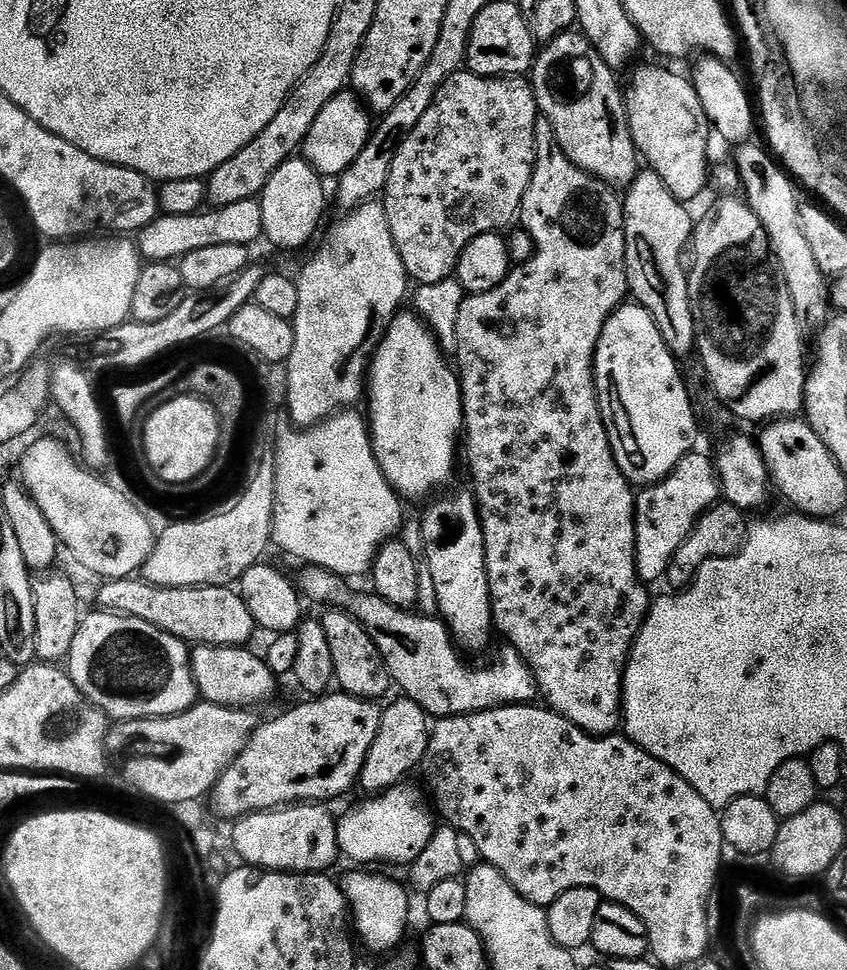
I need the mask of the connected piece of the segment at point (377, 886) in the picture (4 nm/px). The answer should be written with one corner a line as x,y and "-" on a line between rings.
352,870
345,880
342,880
343,896
348,903
350,913
350,924
360,935
360,940
372,952
391,953
393,948
397,948
405,939
404,931
408,928
408,892
409,889
398,884
394,880
390,880
386,876
375,876
372,870

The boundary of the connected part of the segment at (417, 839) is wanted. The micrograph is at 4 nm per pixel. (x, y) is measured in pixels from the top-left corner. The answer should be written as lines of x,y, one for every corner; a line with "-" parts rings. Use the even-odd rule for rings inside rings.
409,782
395,784
393,788
387,788
382,794
364,798
357,808
352,808
344,817
339,817
337,828
337,846
339,855
345,860
353,860
356,866
376,866
372,864
403,864
408,866
418,859
426,850
433,834
438,827
437,817
434,815
433,805
426,795
423,787
415,788

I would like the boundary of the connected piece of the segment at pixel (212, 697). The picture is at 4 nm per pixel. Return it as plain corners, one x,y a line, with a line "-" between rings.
209,644
193,647
190,652
192,677
197,693
207,703
221,704
227,708
257,706
272,696
278,684
277,677
266,666
263,655
251,652
251,647
215,648

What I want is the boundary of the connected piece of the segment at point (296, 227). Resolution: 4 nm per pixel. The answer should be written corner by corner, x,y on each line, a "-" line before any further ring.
293,158
282,162
278,170
266,182
258,199
262,206
262,226
264,236
280,248
304,248
312,240
312,235
320,228
324,216
324,184
320,173
315,172
307,160

